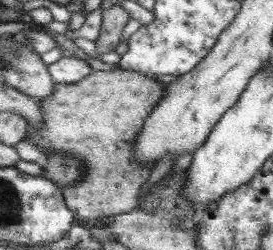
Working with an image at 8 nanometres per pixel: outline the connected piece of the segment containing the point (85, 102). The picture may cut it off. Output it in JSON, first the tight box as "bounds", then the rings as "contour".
{"bounds":[25,70,165,228],"contour":[[[99,70],[77,83],[55,84],[51,95],[39,99],[43,125],[37,128],[37,131],[30,125],[25,139],[39,148],[44,155],[49,151],[75,154],[85,162],[83,177],[76,181],[73,187],[65,187],[63,190],[65,204],[81,222],[89,221],[103,228],[105,218],[124,214],[139,207],[140,189],[155,166],[151,162],[145,164],[137,162],[136,143],[146,122],[145,119],[151,115],[165,91],[165,87],[155,80],[155,76],[139,71]]]}

